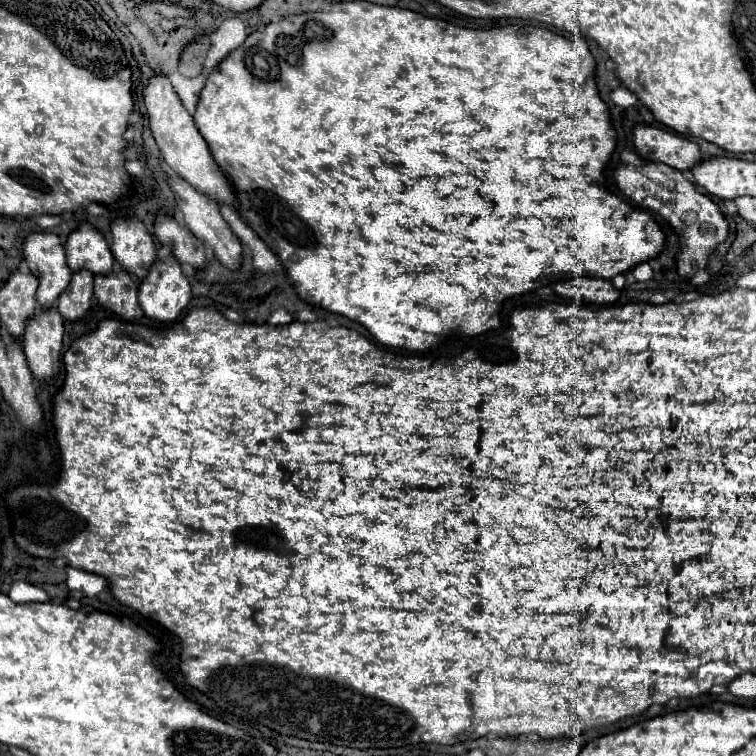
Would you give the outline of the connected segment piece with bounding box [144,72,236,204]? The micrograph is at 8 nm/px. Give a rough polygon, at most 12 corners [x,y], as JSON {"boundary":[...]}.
{"boundary":[[168,76],[144,88],[152,134],[176,174],[236,204]]}

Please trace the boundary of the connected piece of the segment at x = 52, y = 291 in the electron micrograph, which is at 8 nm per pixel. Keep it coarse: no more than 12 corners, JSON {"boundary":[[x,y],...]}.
{"boundary":[[32,232],[24,258],[50,308],[72,278],[60,238]]}

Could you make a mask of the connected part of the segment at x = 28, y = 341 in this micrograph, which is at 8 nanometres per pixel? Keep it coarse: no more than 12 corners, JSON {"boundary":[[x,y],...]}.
{"boundary":[[64,318],[28,320],[22,346],[36,380],[58,374]]}

